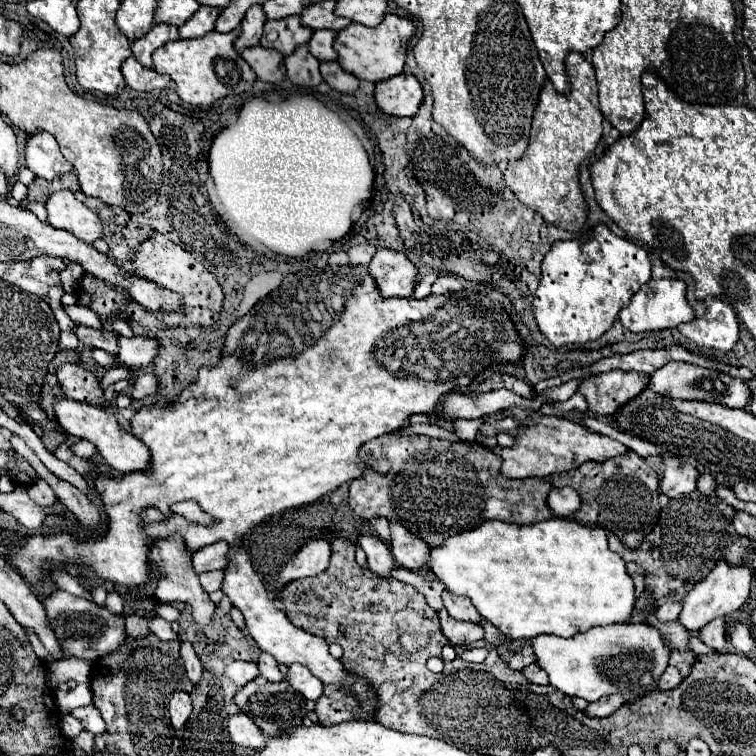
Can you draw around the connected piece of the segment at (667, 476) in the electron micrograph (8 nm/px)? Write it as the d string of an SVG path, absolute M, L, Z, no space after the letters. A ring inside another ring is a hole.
M671 458L663 466L663 480L661 480L661 492L667 498L679 498L681 494L689 494L695 490L697 482L697 470L691 464L685 464L683 468L677 468L679 460Z

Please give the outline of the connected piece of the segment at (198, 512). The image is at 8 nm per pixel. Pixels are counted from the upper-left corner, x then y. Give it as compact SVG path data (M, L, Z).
M181 502L181 504L171 506L171 510L185 516L187 520L193 520L199 524L211 524L211 518L197 506L197 502Z

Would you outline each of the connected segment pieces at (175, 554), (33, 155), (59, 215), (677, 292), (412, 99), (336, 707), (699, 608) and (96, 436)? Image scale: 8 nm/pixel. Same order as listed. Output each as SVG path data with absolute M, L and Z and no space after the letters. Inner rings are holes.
M179 536L167 538L167 540L157 540L151 546L151 562L153 566L157 566L159 572L159 580L157 580L157 590L155 596L161 602L181 602L181 604L189 604L193 608L193 620L197 622L197 626L209 626L213 622L213 614L217 610L217 606L211 602L209 594L203 590L199 576L195 574L193 566L191 566L191 556L185 550L185 544Z
M47 132L29 136L27 148L25 148L25 162L35 176L47 178L47 180L73 172L71 162L63 158L55 138Z
M71 190L53 192L45 202L45 210L47 210L47 222L53 228L73 232L79 240L87 244L103 236L99 216L93 210L89 210L83 202L79 202Z
M649 280L647 284L641 286L641 290L631 298L631 304L625 306L619 312L621 324L629 332L655 332L655 330L667 330L667 328L677 328L683 322L691 322L693 310L685 300L685 282L681 280Z
M399 74L375 86L375 102L389 116L415 116L421 100L423 90L413 74Z
M325 684L321 698L315 704L315 714L319 716L321 726L333 726L339 722L359 720L359 700L351 694L341 690L341 686Z
M719 562L715 566L715 570L711 570L711 574L705 580L697 582L683 598L683 610L679 614L679 624L685 626L691 634L697 634L703 626L707 626L707 622L735 612L749 598L751 580L753 580L753 576L745 564L731 568L727 562Z
M57 398L53 408L55 408L55 416L57 416L57 422L61 424L61 428L71 436L85 438L85 440L93 442L113 470L117 470L121 474L129 474L131 470L147 470L149 468L147 466L149 464L147 446L141 440L133 438L127 430L119 428L115 416L109 410L105 410L101 406L91 406L87 402L75 402L69 398Z

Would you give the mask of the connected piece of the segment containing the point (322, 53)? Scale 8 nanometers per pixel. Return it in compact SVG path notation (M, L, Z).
M315 30L311 40L309 40L309 52L319 60L319 62L329 62L329 60L337 60L335 48L333 48L333 40L335 40L333 30Z

